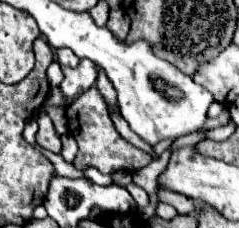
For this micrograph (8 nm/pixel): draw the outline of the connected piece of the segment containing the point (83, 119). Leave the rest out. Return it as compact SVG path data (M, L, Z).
M96 86L88 88L82 92L66 110L68 116L68 130L78 142L78 154L74 158L76 168L86 168L86 166L96 166L102 174L110 174L114 170L126 170L126 172L136 172L144 168L146 164L152 162L152 156L146 154L144 150L138 150L130 142L126 142L118 130L114 128L114 122L106 110L106 100L98 92Z

